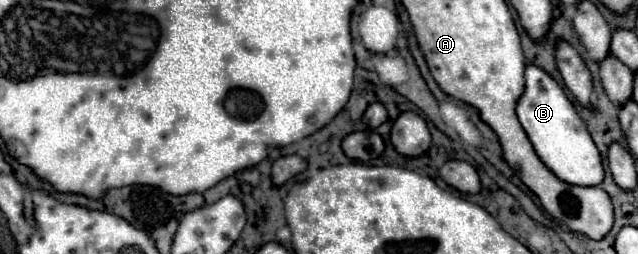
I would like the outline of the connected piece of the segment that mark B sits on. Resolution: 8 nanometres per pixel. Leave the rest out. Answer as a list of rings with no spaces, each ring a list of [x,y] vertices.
[[[527,65],[525,69],[525,91],[517,101],[517,117],[529,135],[541,161],[565,183],[571,185],[599,185],[603,181],[601,153],[595,147],[583,119],[575,111],[573,103],[567,99],[565,91],[551,79],[543,69]]]

